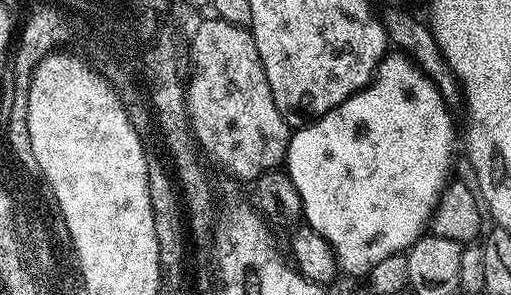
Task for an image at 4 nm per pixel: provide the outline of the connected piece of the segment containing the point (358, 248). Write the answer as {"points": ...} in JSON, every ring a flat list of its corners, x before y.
{"points":[[404,54,386,55,381,61,374,79,368,86,348,96,339,106,335,106,329,112,316,117,306,128,301,128,289,137,289,151,286,152,283,161,287,169,290,182,301,199,303,220,308,227,319,233,322,239,333,248,333,257,337,260,337,267,342,273,349,276,368,277,369,271,383,258,391,258,396,252,404,253,412,248,417,239,426,231,427,221,433,214,433,207,437,204,442,188,447,182,445,175,449,172,449,159,453,156,453,122,449,118,449,110,445,106,442,89,435,83,434,77,427,76,413,63,409,56]]}

